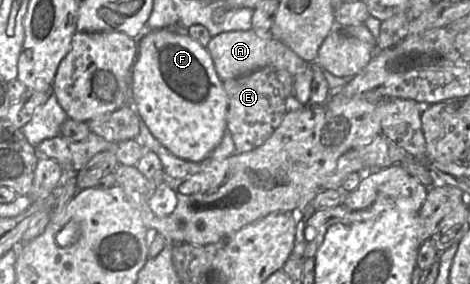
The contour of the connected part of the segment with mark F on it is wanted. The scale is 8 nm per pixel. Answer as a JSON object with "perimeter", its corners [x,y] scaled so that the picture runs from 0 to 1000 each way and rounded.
{"perimeter":[[[343,99],[309,106],[291,137],[291,197],[279,246],[279,370],[287,384],[300,426],[304,426],[323,475],[336,489],[364,539],[381,556],[428,570],[436,563],[470,504],[481,461],[481,419],[485,391],[485,345],[474,306],[474,282],[460,254],[453,211],[438,165],[409,137],[396,113],[370,99]]]}

